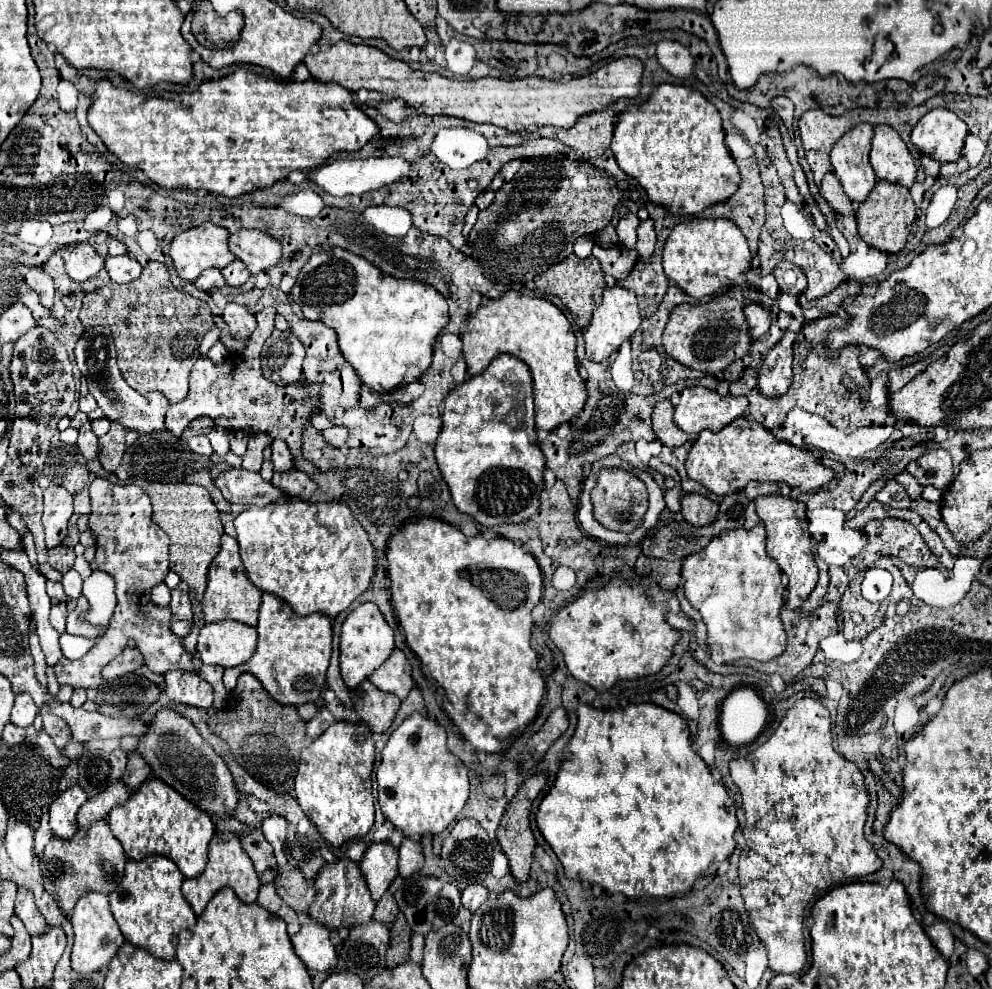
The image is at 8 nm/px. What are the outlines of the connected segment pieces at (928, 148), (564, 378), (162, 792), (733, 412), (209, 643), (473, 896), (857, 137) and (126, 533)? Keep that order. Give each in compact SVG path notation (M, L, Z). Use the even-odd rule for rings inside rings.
M934 108L912 128L912 144L938 162L956 162L966 134L966 124L952 110Z
M516 290L504 292L498 300L482 304L468 318L468 330L462 334L464 360L472 376L482 374L498 354L512 354L528 364L534 380L536 426L554 432L560 424L572 422L586 406L586 380L580 378L576 362L576 336L564 312L550 300L526 296Z
M150 778L126 800L126 804L114 806L108 816L108 824L112 834L124 846L128 858L142 860L150 854L162 854L174 860L186 878L200 876L204 872L208 860L208 842L214 836L212 818L162 780Z
M696 386L686 388L680 394L680 404L674 410L674 422L688 436L702 430L718 432L732 420L744 416L748 410L748 398L744 396L720 396L714 390Z
M236 620L204 624L204 628L198 634L198 654L202 664L234 668L254 656L256 638L256 628L240 624Z
M472 884L462 892L462 904L470 910L476 912L480 908L480 904L488 898L488 890L484 884Z
M862 122L844 134L830 152L832 168L844 188L844 194L862 204L876 184L876 174L870 166L870 138L872 126Z
M96 478L90 486L90 500L90 528L98 534L96 556L90 568L104 570L114 578L118 604L110 626L86 656L78 660L60 658L60 662L54 666L58 684L70 684L74 688L86 690L98 688L102 684L102 668L126 648L128 638L134 638L136 648L140 648L146 666L156 674L166 674L168 670L194 670L194 664L184 650L180 638L170 630L170 610L156 608L150 602L152 586L162 582L168 574L170 542L166 532L152 522L152 504L148 494L140 486L112 484L106 478Z

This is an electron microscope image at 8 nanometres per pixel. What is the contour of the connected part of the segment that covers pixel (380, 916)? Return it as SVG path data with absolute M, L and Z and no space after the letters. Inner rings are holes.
M388 890L388 892L380 898L380 902L376 904L374 920L378 920L378 922L382 922L382 924L388 924L388 926L390 926L390 924L394 922L396 914L398 914L398 906L396 906L394 894Z

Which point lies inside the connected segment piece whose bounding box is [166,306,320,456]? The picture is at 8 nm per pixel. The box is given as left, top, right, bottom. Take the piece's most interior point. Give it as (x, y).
(235, 394)

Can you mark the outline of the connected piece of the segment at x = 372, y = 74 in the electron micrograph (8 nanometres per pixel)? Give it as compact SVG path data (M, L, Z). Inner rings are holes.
M336 42L330 50L320 50L318 54L308 54L304 58L314 80L324 84L336 82L350 92L360 88L376 90L390 98L402 98L410 108L426 116L456 116L470 122L494 124L510 132L524 132L530 126L560 126L570 128L582 114L596 112L616 102L618 98L634 98L640 90L642 62L638 58L618 58L598 72L572 78L568 82L554 82L538 76L526 76L520 80L500 80L500 78L478 78L478 80L452 80L440 74L428 74L412 70L406 62L394 60L376 46Z

